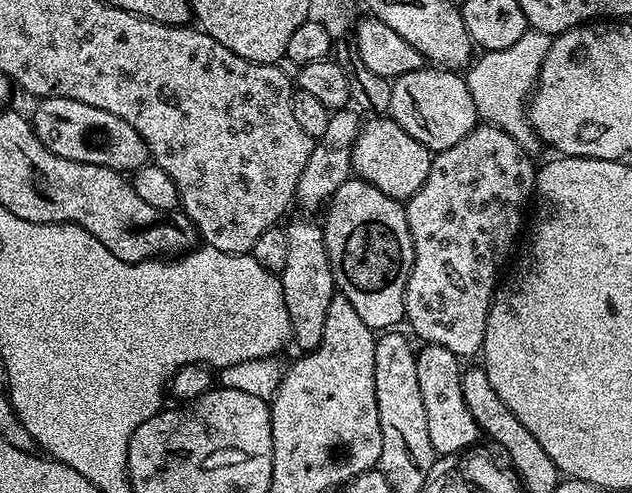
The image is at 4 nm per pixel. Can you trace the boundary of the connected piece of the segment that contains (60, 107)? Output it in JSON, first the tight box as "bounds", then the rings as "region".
{"bounds":[31,96,150,174],"region":[[[47,96],[36,101],[37,109],[31,112],[31,123],[39,142],[51,150],[59,158],[67,158],[71,162],[83,162],[95,166],[107,166],[122,174],[132,173],[150,163],[149,147],[143,142],[143,138],[123,118],[103,110],[99,106],[87,106],[87,102],[75,102],[75,98],[59,98]]]}

